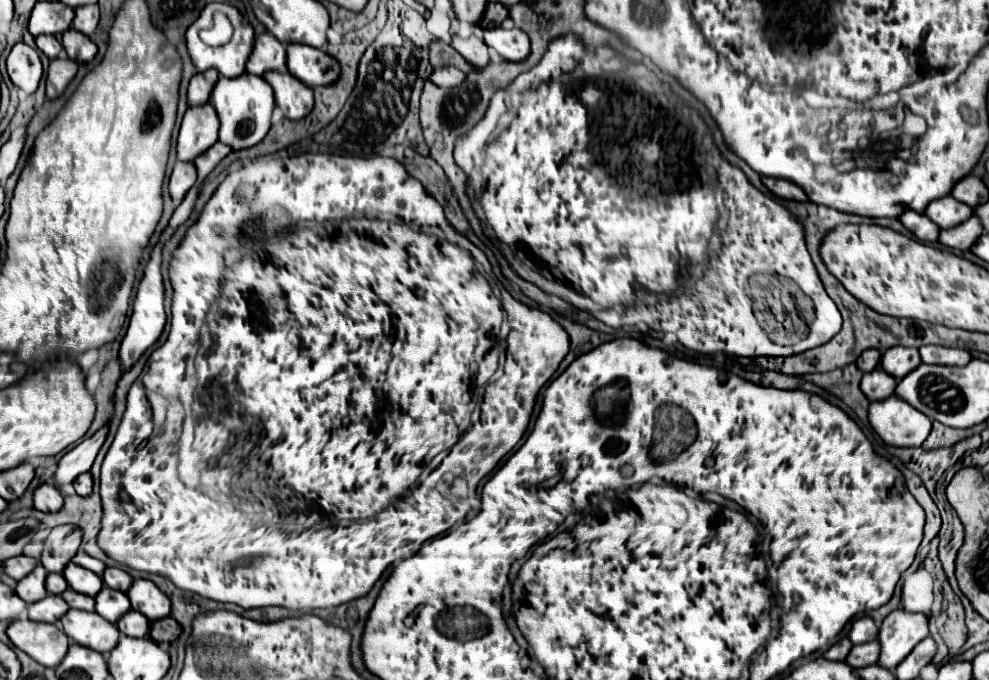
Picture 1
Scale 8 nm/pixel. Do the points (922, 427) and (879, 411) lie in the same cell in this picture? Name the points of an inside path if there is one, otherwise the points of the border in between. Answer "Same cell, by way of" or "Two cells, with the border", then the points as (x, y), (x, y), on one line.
Same cell, by way of (895, 430)

